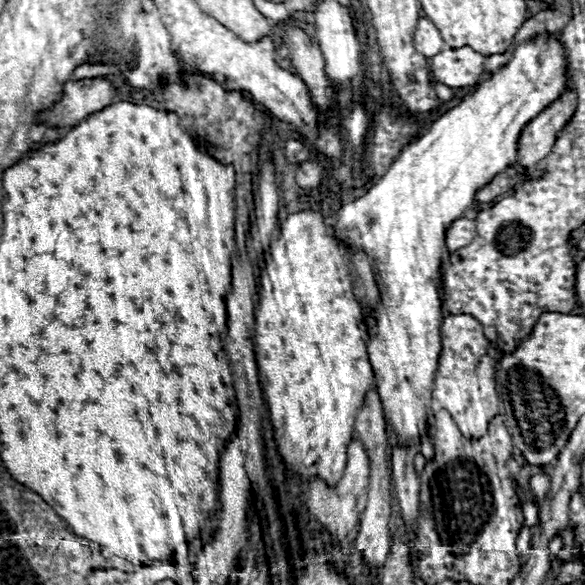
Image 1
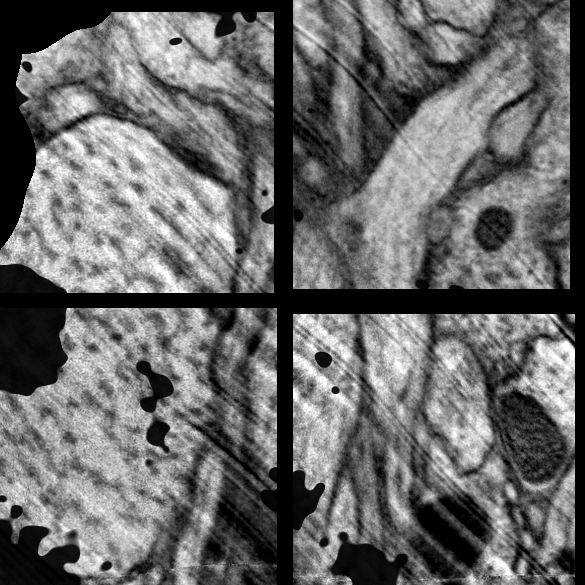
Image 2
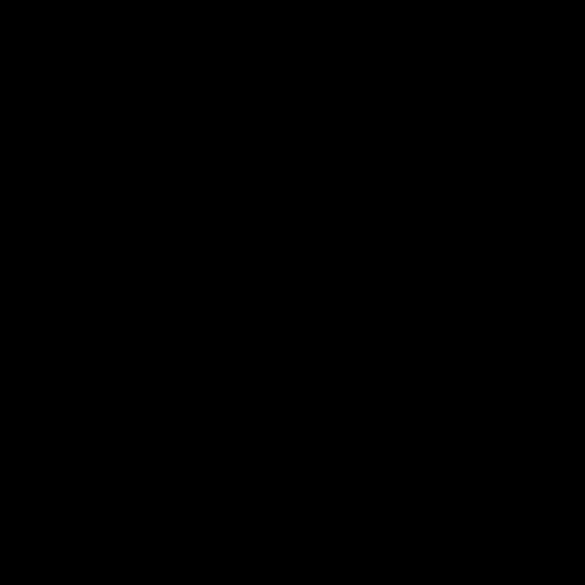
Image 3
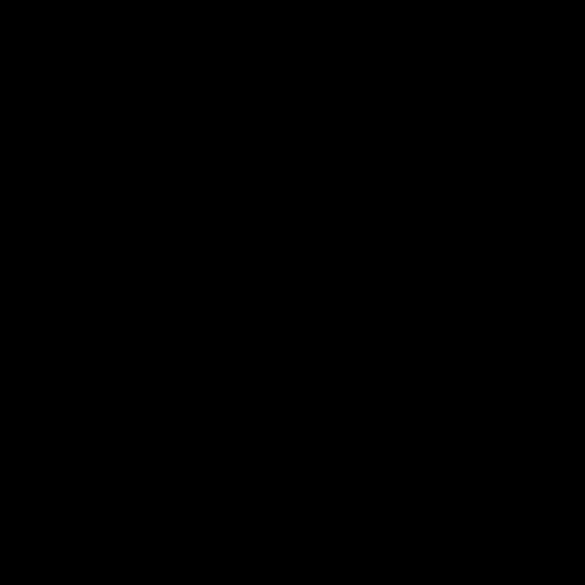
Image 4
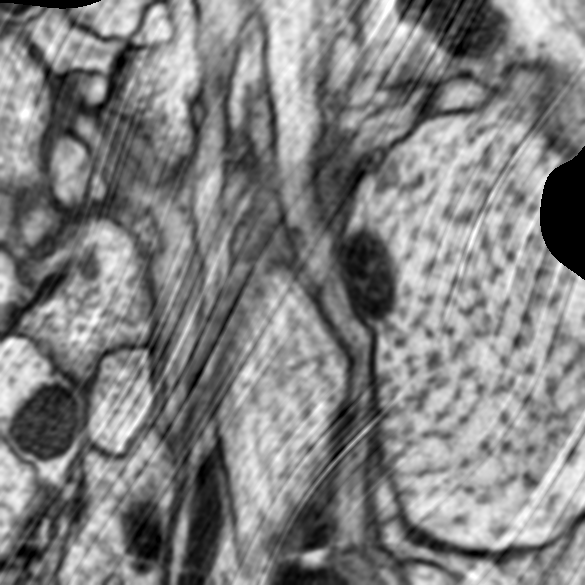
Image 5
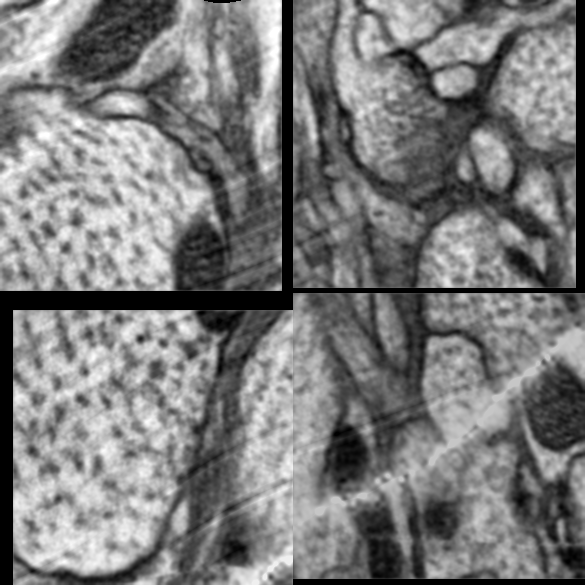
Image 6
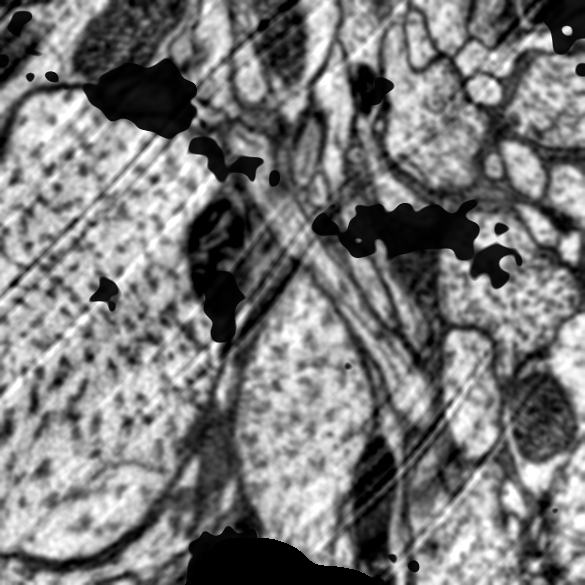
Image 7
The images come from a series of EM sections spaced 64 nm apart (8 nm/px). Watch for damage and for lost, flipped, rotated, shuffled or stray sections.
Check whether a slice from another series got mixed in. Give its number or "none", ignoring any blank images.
none

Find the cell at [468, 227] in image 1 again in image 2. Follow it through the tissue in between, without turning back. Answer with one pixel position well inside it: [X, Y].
[437, 226]

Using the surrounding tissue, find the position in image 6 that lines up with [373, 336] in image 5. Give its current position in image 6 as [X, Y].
[220, 346]

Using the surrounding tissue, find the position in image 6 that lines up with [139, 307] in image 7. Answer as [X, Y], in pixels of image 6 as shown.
[138, 326]

